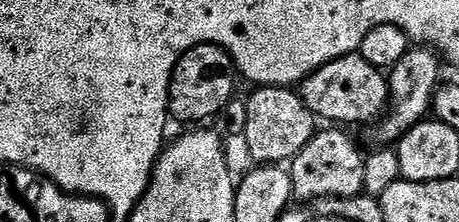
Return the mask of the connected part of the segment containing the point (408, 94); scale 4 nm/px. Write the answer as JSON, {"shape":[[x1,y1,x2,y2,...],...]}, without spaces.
{"shape":[[418,45,410,48,407,56,399,60,392,70,388,71,389,96,391,105,380,118,368,123,364,127,365,138,373,148,389,148,400,142,401,137,407,133,415,123,422,121,430,113,433,105,433,93,442,85,441,66,443,59,436,50]]}

